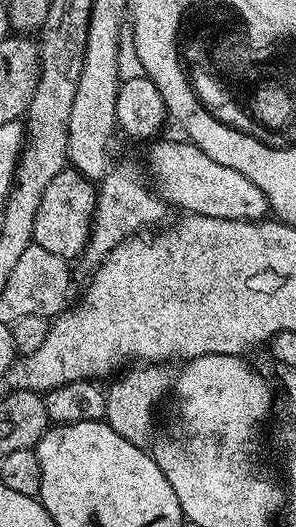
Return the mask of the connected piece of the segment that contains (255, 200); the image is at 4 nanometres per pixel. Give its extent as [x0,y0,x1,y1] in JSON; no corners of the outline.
[149,140,268,220]

